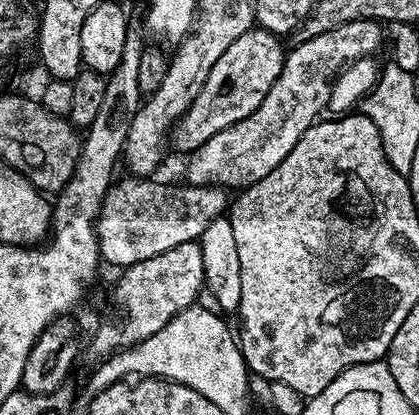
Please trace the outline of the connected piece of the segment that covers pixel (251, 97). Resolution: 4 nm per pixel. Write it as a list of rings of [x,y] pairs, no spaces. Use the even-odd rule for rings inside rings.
[[[260,27],[248,29],[243,35],[239,35],[239,39],[235,39],[235,43],[231,43],[231,47],[227,47],[227,51],[223,51],[223,55],[219,55],[215,67],[211,67],[211,71],[207,75],[207,83],[203,83],[203,91],[199,91],[199,95],[195,95],[193,105],[182,117],[177,118],[171,130],[172,148],[174,145],[182,155],[188,155],[203,143],[207,143],[207,139],[211,139],[211,135],[239,123],[239,119],[247,119],[247,115],[251,115],[251,111],[255,111],[255,107],[259,107],[259,103],[263,103],[263,95],[267,95],[267,91],[271,91],[275,79],[279,79],[279,71],[283,67],[287,52],[286,46],[281,46],[281,41],[282,38],[278,34],[268,33],[267,30]]]

